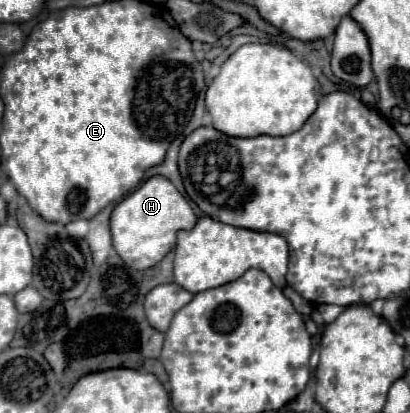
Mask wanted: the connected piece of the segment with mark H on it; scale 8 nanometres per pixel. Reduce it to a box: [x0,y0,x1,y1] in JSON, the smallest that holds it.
[111,175,197,269]

